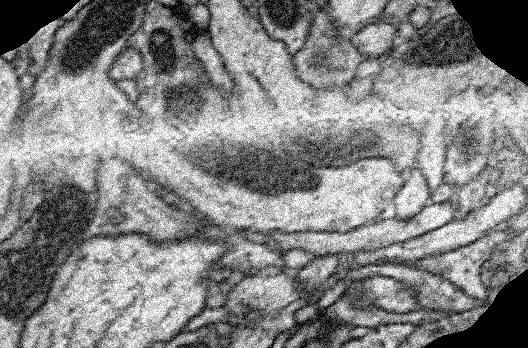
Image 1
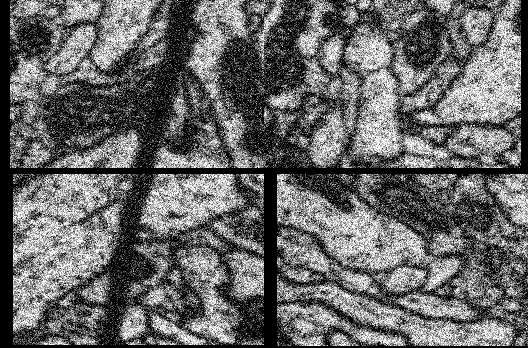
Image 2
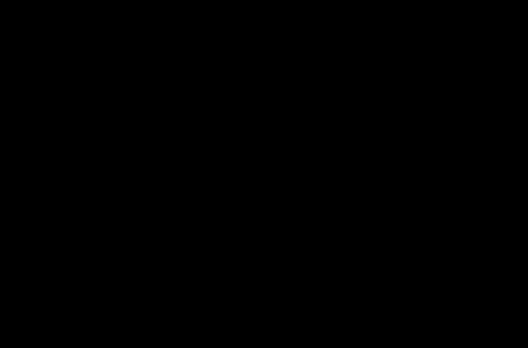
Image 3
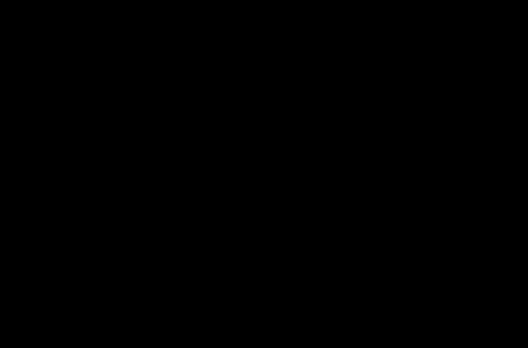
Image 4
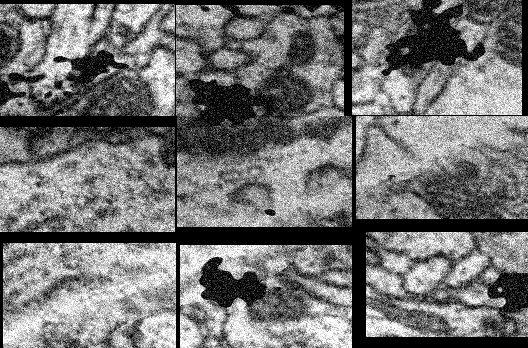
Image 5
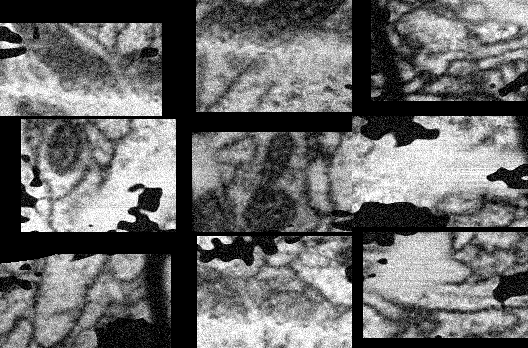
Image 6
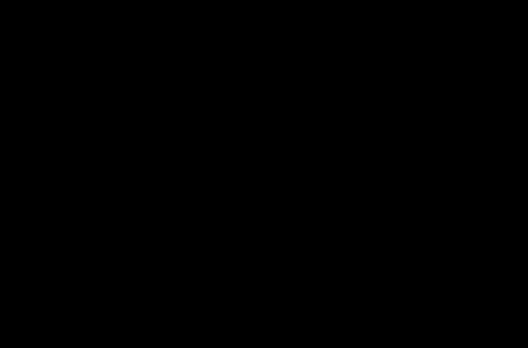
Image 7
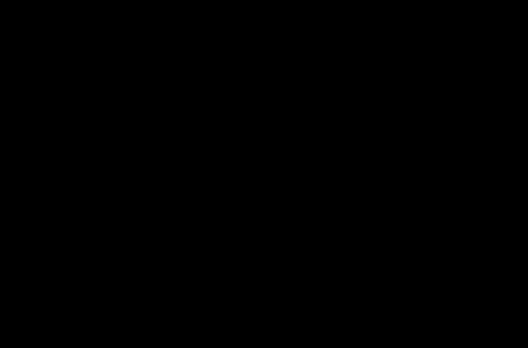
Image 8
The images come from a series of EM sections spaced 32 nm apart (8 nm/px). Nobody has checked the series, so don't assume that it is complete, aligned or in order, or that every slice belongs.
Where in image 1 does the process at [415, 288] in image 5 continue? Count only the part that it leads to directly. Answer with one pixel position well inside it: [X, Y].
[416, 192]

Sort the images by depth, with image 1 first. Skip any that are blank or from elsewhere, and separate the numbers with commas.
1, 6, 2, 5

